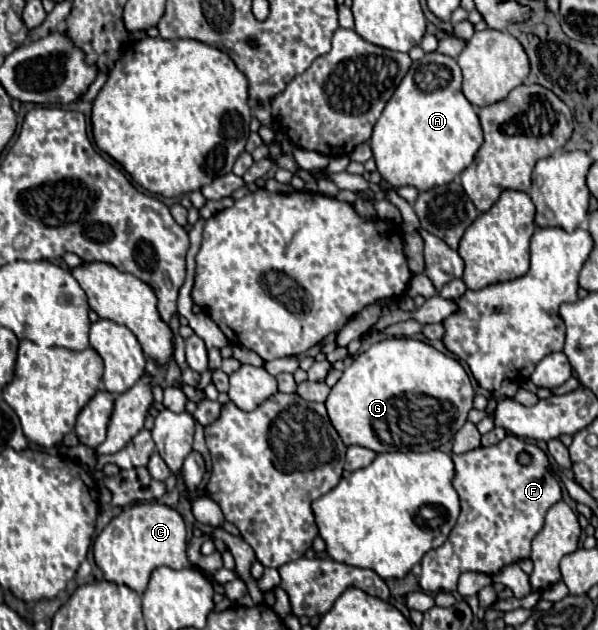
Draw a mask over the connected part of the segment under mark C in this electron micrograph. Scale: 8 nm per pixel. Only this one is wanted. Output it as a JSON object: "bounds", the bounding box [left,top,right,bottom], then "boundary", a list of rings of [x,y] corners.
{"bounds":[94,503,190,595],"boundary":[[[136,503],[126,507],[118,517],[114,517],[108,527],[96,537],[94,541],[94,559],[96,565],[102,569],[104,579],[118,583],[118,585],[126,585],[130,589],[134,589],[138,595],[142,595],[146,591],[150,573],[156,567],[170,567],[170,569],[184,569],[190,565],[188,555],[186,555],[186,527],[182,517],[178,515],[176,509],[170,509],[166,505],[160,503]]]}

